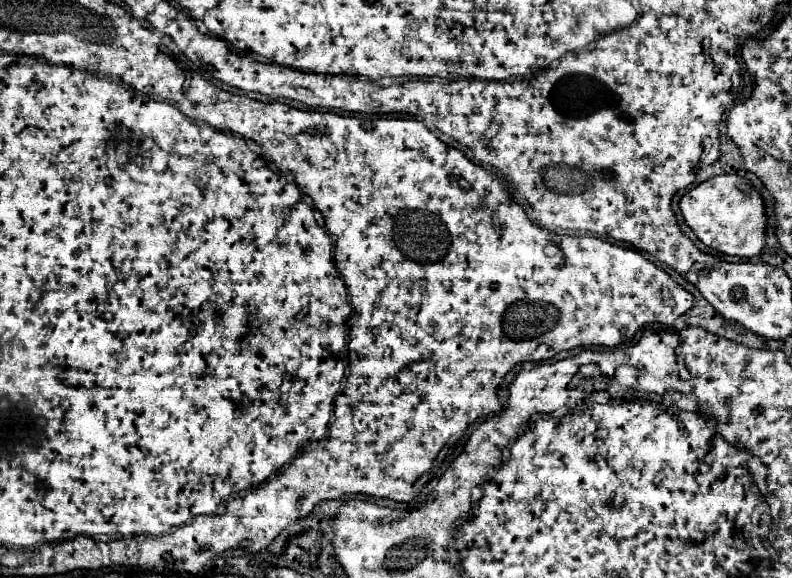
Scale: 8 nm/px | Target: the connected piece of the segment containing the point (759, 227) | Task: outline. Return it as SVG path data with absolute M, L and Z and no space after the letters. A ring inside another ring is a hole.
M718 175L696 185L680 199L680 211L686 225L700 241L724 255L752 259L758 257L766 245L768 217L764 199L740 175Z

